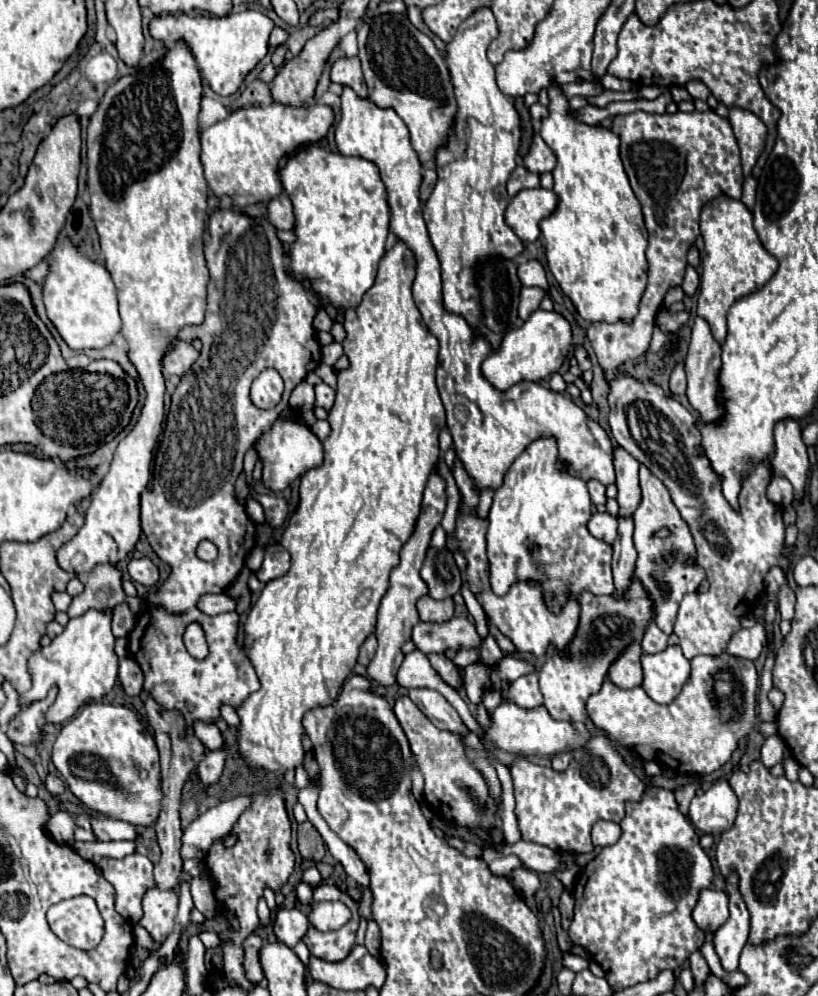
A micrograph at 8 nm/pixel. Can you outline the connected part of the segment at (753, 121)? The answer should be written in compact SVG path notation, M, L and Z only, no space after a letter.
M732 108L728 120L740 146L744 176L750 176L766 142L766 124L762 124L762 120L758 120L752 112L740 108Z

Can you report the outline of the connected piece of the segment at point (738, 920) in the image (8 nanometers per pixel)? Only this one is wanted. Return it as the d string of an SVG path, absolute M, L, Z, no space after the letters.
M732 874L726 882L726 892L730 896L730 918L718 928L714 934L714 950L720 956L722 968L726 972L738 970L738 958L740 952L748 940L750 922L748 922L748 910L738 894L738 878Z

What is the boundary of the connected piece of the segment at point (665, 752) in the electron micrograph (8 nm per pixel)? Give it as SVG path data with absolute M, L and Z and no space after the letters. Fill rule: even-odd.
M730 654L720 656L696 656L692 658L692 672L682 692L674 698L672 704L658 704L648 694L636 686L630 690L618 688L610 680L586 700L586 712L590 720L608 732L622 746L634 748L642 758L652 758L662 762L676 774L710 774L730 762L732 752L738 748L738 742L746 738L756 726L756 694L758 694L758 672L752 660L736 658Z

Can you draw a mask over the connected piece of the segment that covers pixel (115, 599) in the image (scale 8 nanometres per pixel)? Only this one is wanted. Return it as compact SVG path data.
M96 566L86 580L86 588L82 594L74 596L68 616L76 618L82 616L86 610L112 610L116 604L128 602L134 616L138 616L144 608L142 598L128 598L122 590L122 572L116 566Z

